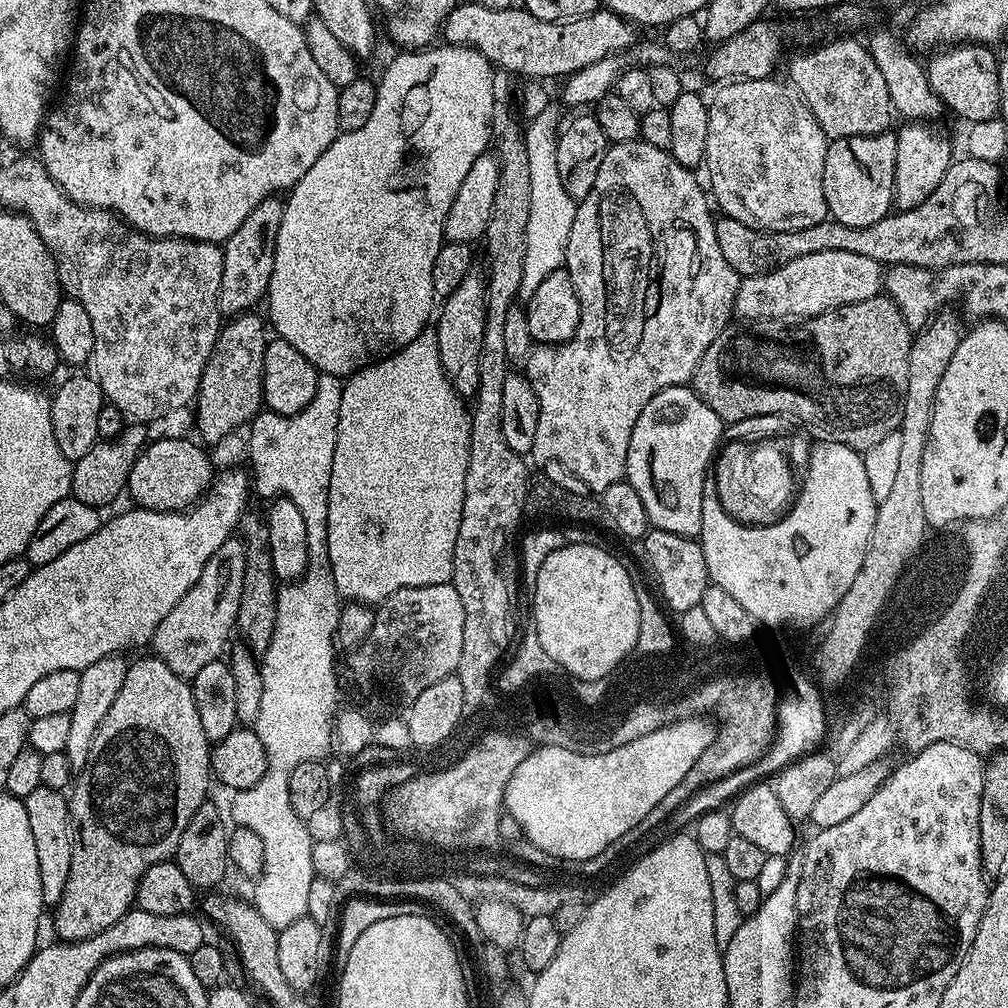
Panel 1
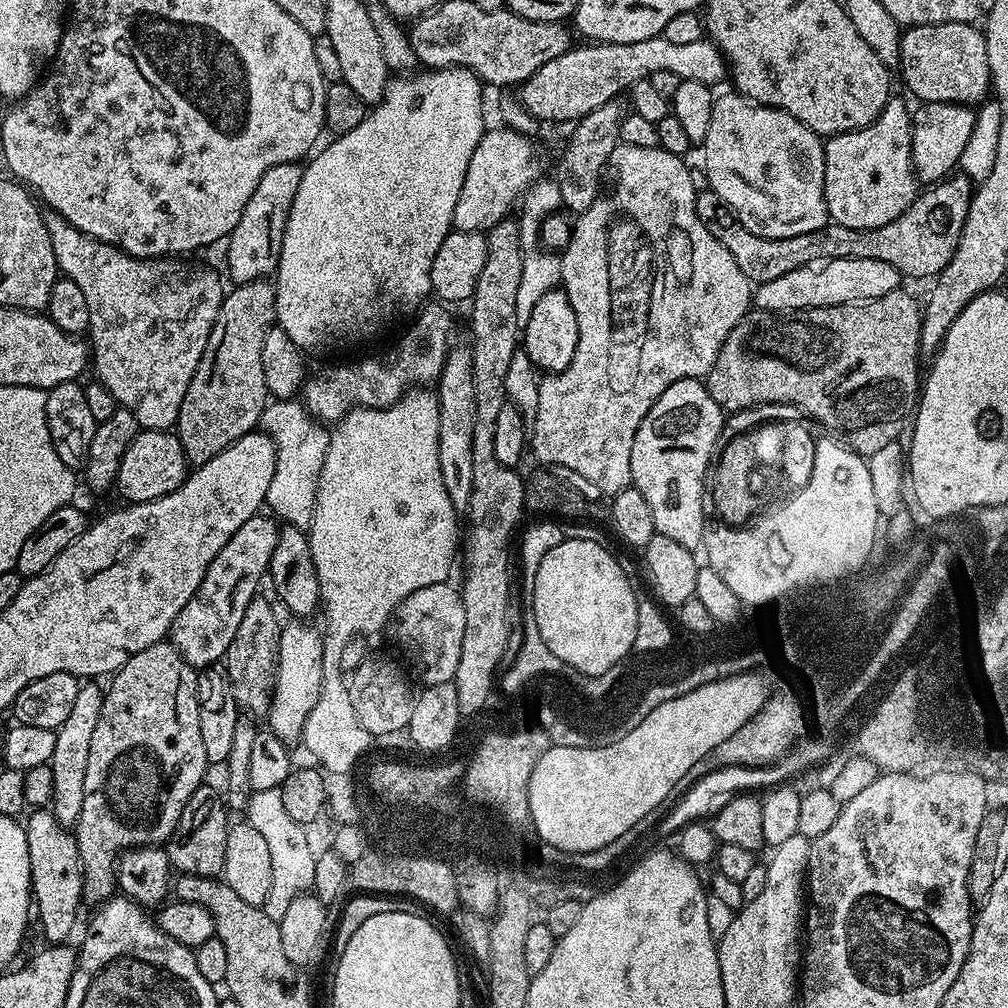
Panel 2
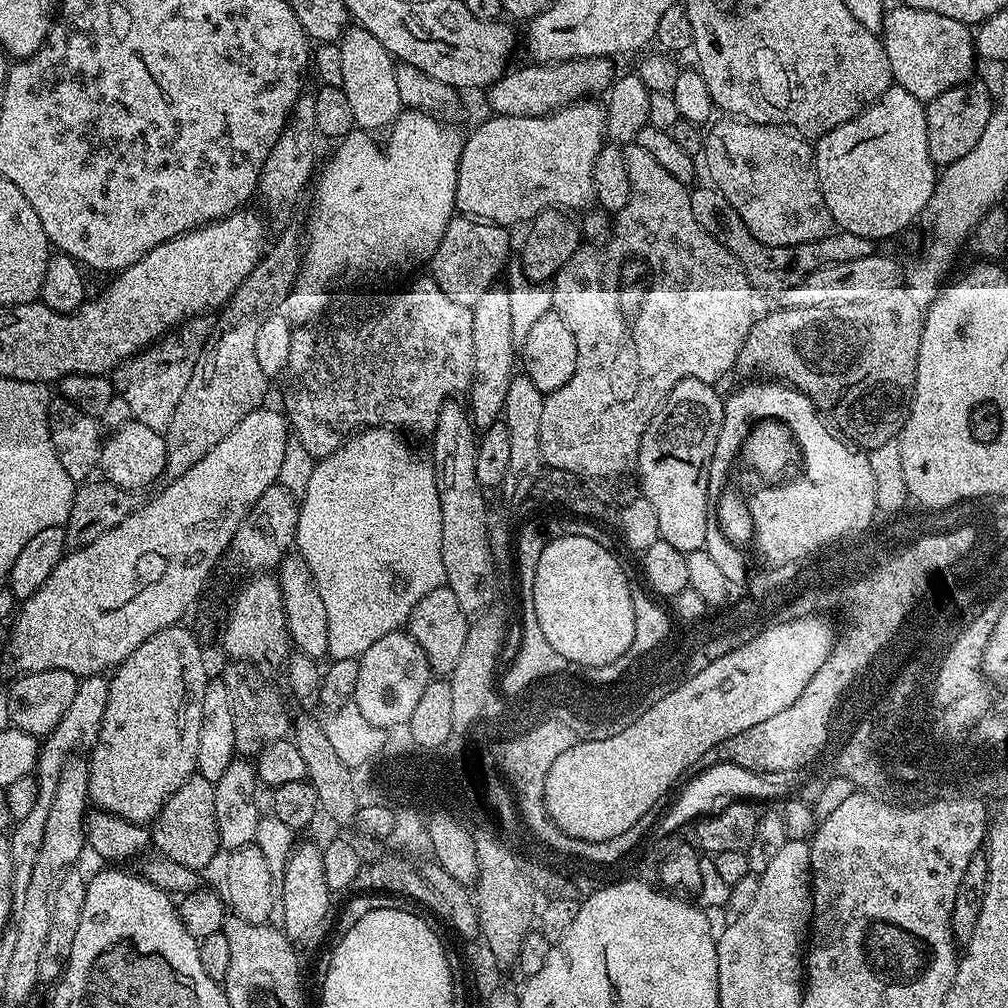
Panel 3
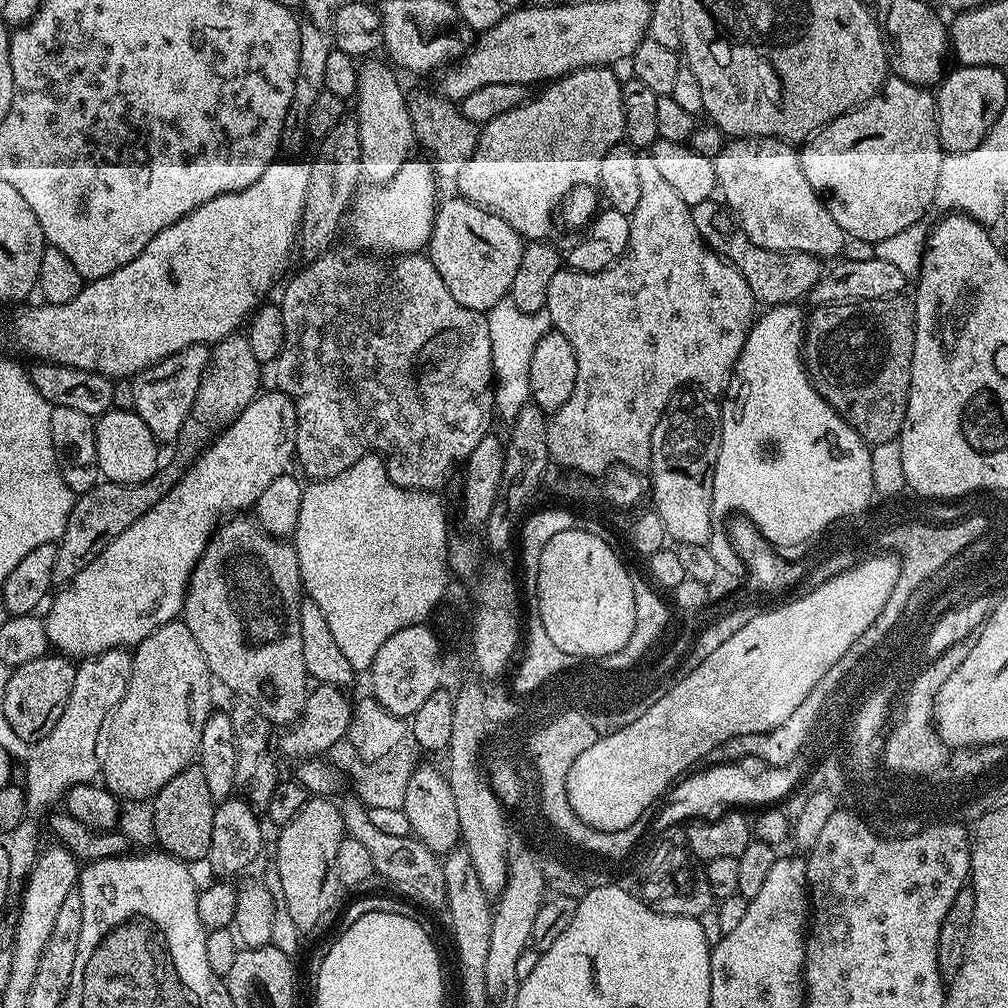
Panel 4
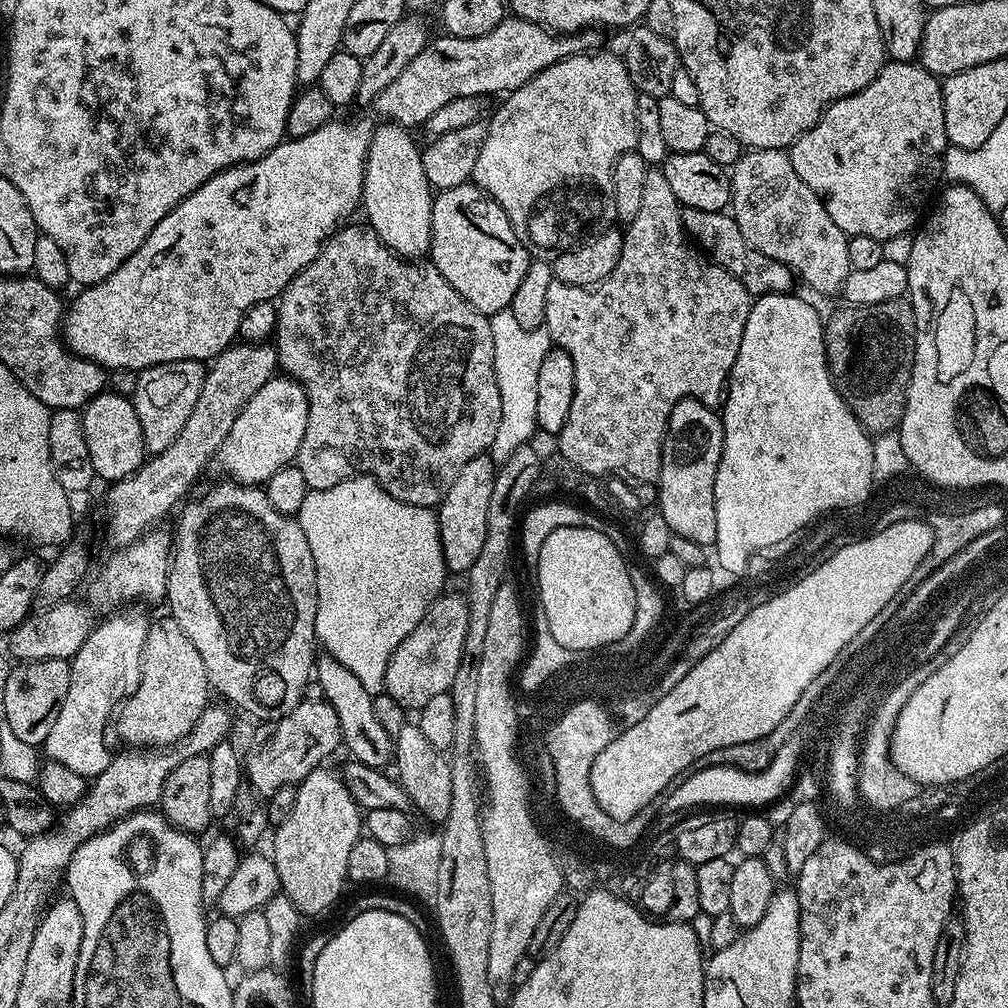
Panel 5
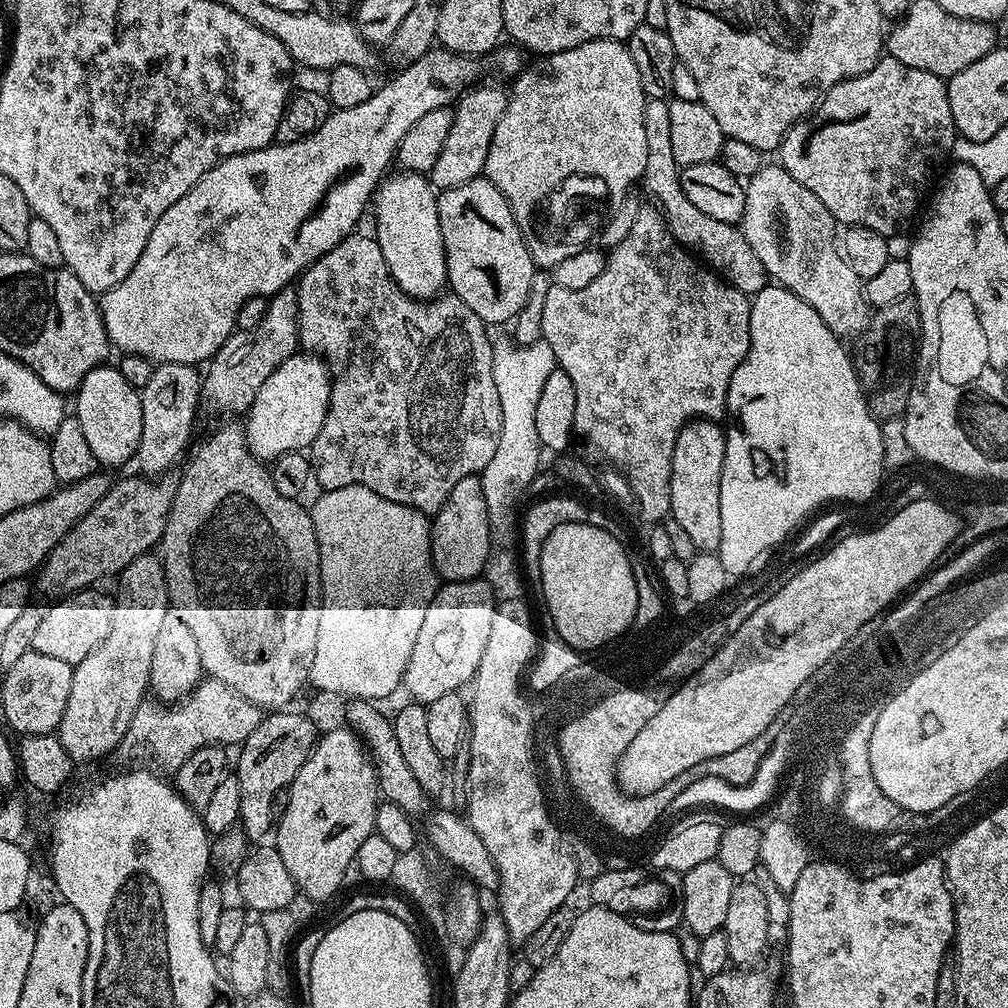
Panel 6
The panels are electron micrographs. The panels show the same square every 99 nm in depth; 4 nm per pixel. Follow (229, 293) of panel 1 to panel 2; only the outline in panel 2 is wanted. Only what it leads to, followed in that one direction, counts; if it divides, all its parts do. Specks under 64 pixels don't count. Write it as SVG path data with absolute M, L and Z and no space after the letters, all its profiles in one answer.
M282 162L278 166L270 166L270 170L262 174L262 182L258 182L258 190L250 194L250 202L246 202L246 210L242 210L238 226L234 226L234 230L226 237L227 279L232 279L233 285L263 280L275 273L282 250L282 238L286 234L286 222L290 218L290 206L294 206L294 194L298 194L303 173L304 169L299 163Z

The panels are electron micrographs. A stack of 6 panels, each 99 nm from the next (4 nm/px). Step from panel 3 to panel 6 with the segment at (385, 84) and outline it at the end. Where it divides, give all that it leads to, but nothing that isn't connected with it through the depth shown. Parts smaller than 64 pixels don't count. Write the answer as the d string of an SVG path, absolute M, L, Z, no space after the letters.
M409 172L398 174L390 180L385 179L374 193L374 239L382 250L382 258L386 258L386 266L396 285L408 296L428 300L441 295L448 282L442 226L438 222L438 192L427 175Z

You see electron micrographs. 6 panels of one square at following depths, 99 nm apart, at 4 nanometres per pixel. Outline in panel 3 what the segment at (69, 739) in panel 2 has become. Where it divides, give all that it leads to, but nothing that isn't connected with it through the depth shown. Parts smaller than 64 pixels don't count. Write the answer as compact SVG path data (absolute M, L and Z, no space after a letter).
M82 758L68 760L62 770L62 778L58 778L58 790L54 790L54 802L50 804L50 814L46 814L46 830L42 834L42 850L38 850L38 862L34 862L34 874L30 874L30 886L26 886L26 894L18 901L14 912L14 954L10 957L10 966L6 973L6 994L3 1003L20 1004L26 1001L41 983L40 967L42 954L46 954L46 942L50 935L50 914L52 899L60 877L73 867L72 864L83 852L86 852L86 817L90 811L88 795L88 760Z

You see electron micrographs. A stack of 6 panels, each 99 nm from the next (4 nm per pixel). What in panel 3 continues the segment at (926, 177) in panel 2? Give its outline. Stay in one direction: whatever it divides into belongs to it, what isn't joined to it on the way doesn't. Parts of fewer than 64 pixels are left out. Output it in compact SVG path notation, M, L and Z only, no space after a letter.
M965 82L946 90L946 94L938 94L938 98L927 101L924 113L928 129L928 153L933 164L947 166L958 162L962 154L970 154L974 146L978 146L978 138L982 138L982 130L986 130L986 122L990 122L990 114L994 107L994 96L988 93L984 84Z

